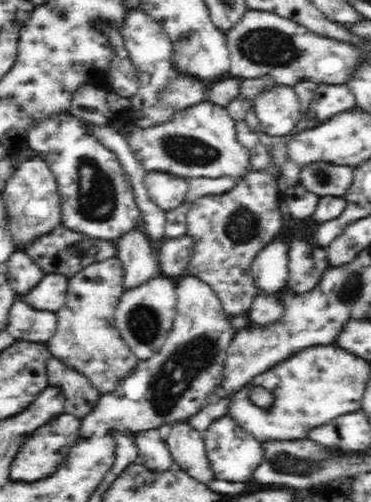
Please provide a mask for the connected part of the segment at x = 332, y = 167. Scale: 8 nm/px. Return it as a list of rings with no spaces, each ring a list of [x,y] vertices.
[[[311,162],[301,167],[300,183],[319,197],[343,197],[354,180],[354,167],[333,162]]]

